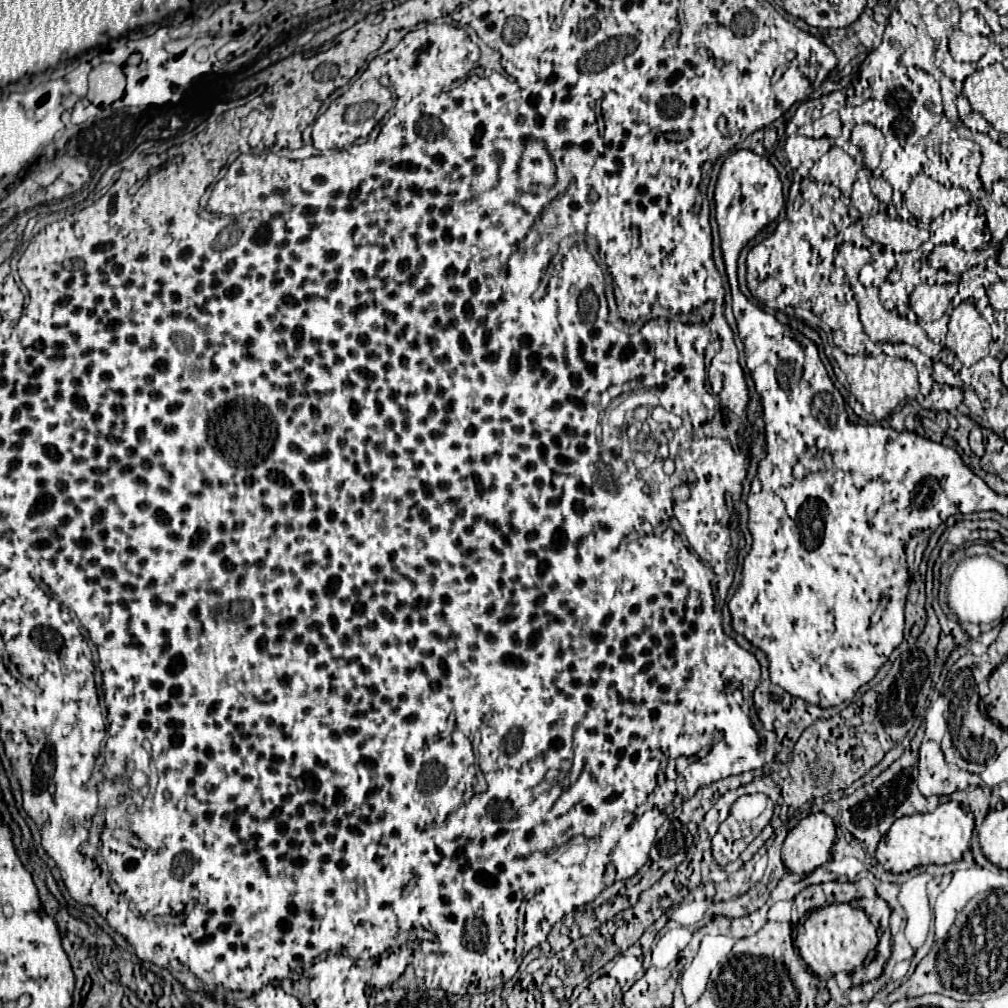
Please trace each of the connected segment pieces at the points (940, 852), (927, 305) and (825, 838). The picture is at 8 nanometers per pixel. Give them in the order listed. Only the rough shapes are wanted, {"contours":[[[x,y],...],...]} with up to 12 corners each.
{"contours":[[[956,801],[894,821],[876,849],[890,873],[962,859],[974,817]],[[916,285],[910,309],[922,321],[946,313],[956,285]],[[810,813],[782,847],[786,869],[808,875],[830,859],[836,827]]]}

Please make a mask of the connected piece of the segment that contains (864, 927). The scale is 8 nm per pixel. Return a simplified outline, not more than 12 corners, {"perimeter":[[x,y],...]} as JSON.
{"perimeter":[[830,903],[796,925],[818,975],[852,973],[878,945],[860,907]]}

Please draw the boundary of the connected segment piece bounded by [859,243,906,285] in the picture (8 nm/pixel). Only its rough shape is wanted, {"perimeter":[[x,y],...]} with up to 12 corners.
{"perimeter":[[876,243],[868,250],[872,261],[859,273],[861,282],[872,285],[885,282],[889,272],[897,269],[895,256]]}

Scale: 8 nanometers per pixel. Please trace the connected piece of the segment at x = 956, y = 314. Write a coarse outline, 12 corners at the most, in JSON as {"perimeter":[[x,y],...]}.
{"perimeter":[[968,300],[948,321],[946,347],[966,365],[990,353],[990,323]]}

